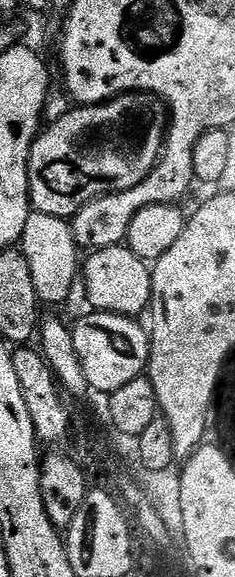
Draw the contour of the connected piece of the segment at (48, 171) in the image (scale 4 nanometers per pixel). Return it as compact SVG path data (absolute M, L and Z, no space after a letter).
M132 92L119 94L96 106L76 105L68 114L61 116L61 120L50 123L31 146L27 171L32 207L49 216L70 220L95 198L141 184L141 180L145 180L145 176L149 176L149 172L159 163L168 125L169 111L163 99L156 98L154 94Z

